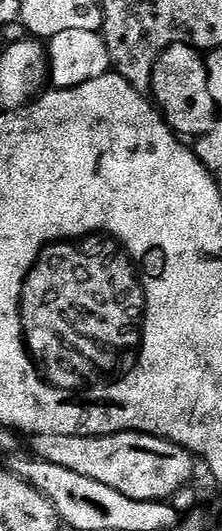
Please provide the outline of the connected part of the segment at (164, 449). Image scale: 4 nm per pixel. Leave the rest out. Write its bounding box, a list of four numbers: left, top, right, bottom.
[30,431,195,501]

